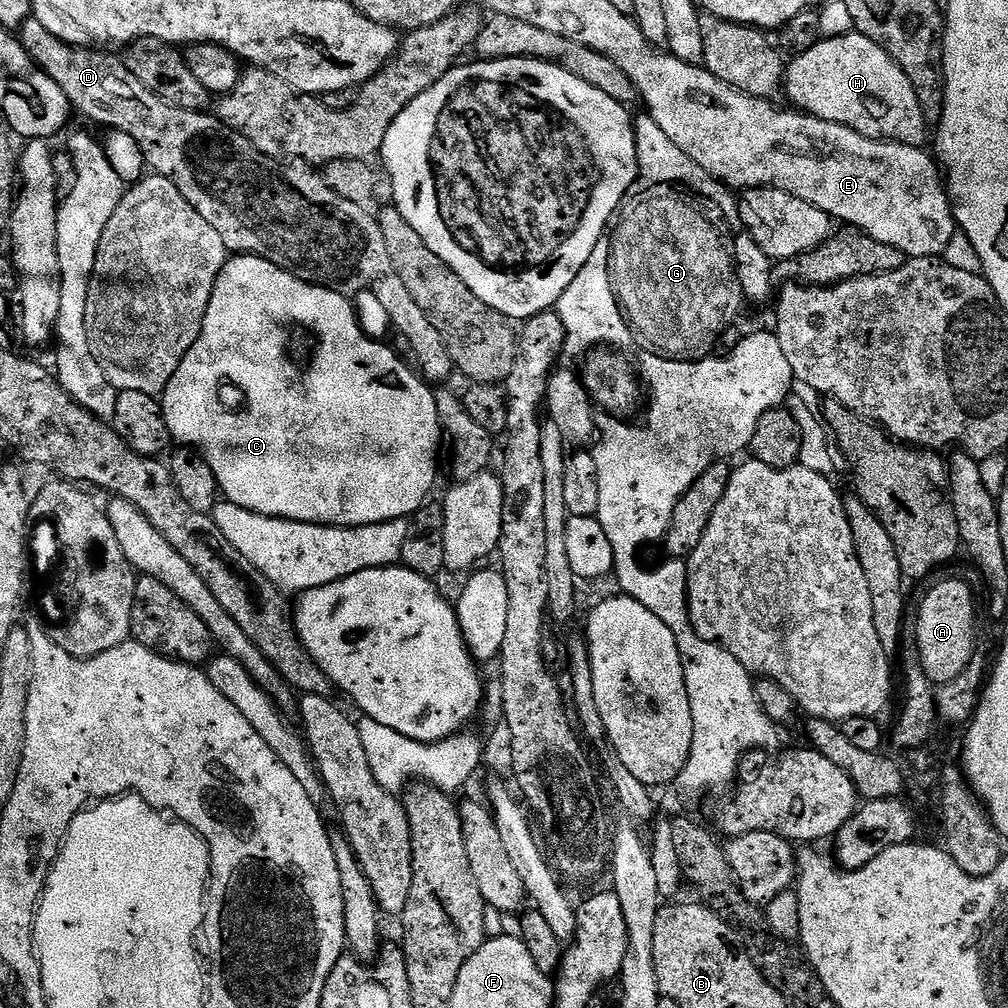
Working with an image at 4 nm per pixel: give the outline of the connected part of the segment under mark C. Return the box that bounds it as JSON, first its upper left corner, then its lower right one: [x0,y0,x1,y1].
[162,255,442,528]

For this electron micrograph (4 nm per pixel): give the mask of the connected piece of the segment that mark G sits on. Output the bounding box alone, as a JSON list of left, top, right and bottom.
[607,188,746,360]

